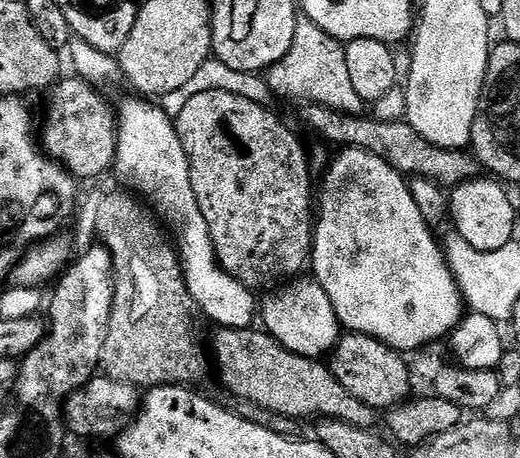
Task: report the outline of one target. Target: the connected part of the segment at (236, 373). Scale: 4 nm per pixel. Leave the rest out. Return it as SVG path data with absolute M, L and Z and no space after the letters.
M218 328L213 332L218 374L233 397L260 404L260 408L268 408L268 412L299 420L334 418L338 422L347 422L365 430L375 425L376 411L368 404L356 400L356 396L352 396L352 392L348 392L348 388L336 380L333 369L327 363L325 366L325 361L305 358L289 351L262 328Z

